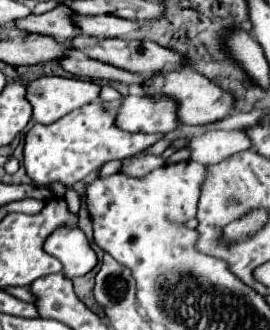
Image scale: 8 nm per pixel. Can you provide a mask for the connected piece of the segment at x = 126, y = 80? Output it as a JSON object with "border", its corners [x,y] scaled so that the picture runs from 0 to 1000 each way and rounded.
{"border":[[[248,170],[248,182],[219,182],[219,194],[278,224],[278,230],[322,230],[322,236],[374,236],[374,242],[404,242],[404,248],[448,248],[448,255],[500,255],[500,261],[530,261],[537,255],[537,236],[515,230],[515,224],[493,224],[493,218],[470,218],[456,206],[433,206],[433,200],[411,200],[411,194],[389,194],[389,188],[367,188],[367,182],[344,182],[344,176],[270,176],[270,170]]]}

